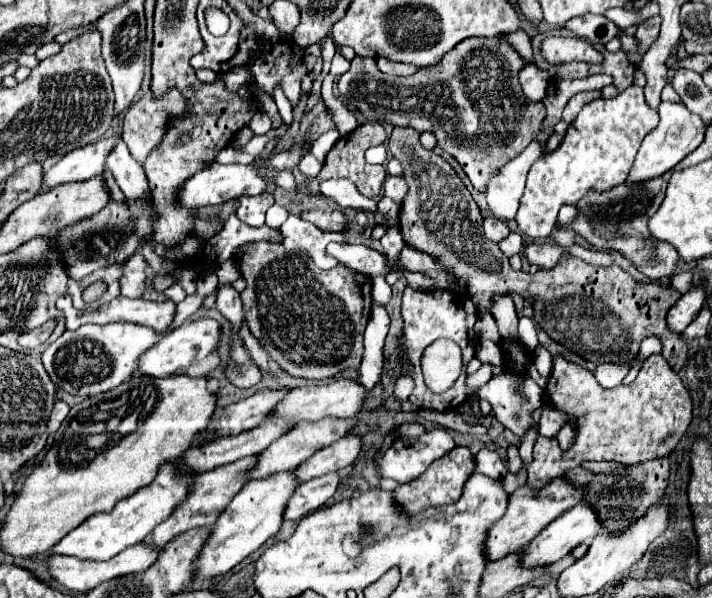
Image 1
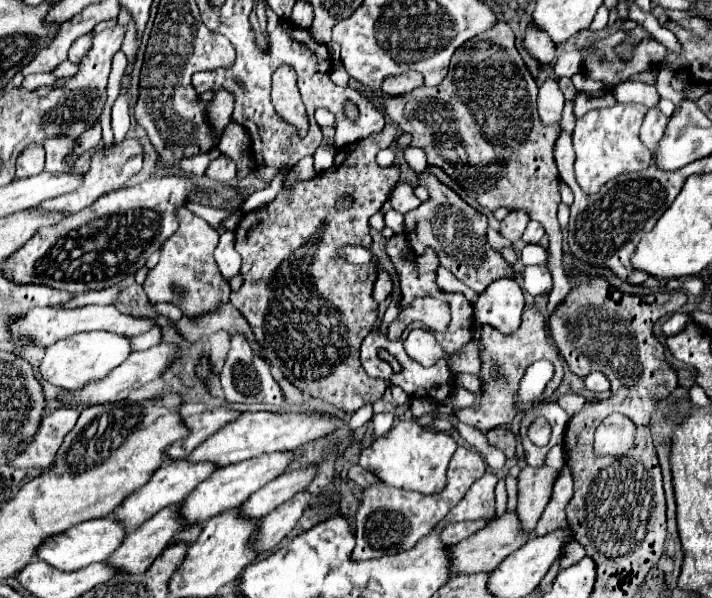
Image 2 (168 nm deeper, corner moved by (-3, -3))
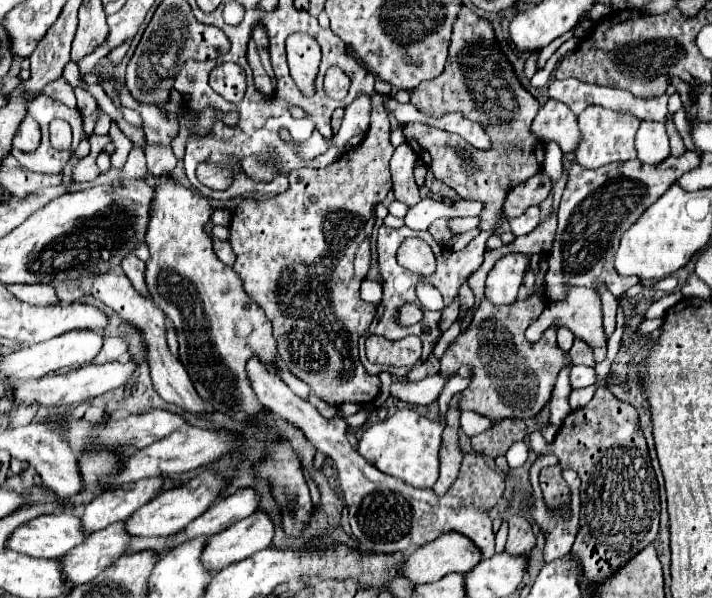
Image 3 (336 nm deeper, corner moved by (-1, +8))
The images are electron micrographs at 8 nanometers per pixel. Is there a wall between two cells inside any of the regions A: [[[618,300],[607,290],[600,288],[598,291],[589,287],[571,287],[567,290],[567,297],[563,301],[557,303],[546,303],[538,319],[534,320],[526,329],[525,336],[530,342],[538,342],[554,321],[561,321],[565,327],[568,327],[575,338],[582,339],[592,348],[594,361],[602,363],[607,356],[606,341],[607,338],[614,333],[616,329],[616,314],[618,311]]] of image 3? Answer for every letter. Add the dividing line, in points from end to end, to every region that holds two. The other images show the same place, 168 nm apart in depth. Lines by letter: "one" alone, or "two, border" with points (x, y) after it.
A: two, border (598, 291), (602, 311), (603, 333), (606, 338)

